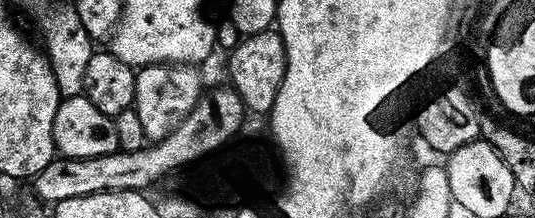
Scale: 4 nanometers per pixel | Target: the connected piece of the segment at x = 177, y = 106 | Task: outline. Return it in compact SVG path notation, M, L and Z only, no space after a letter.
M147 64L135 74L134 110L141 117L141 127L148 141L164 140L185 122L187 115L204 95L200 69L190 64Z

